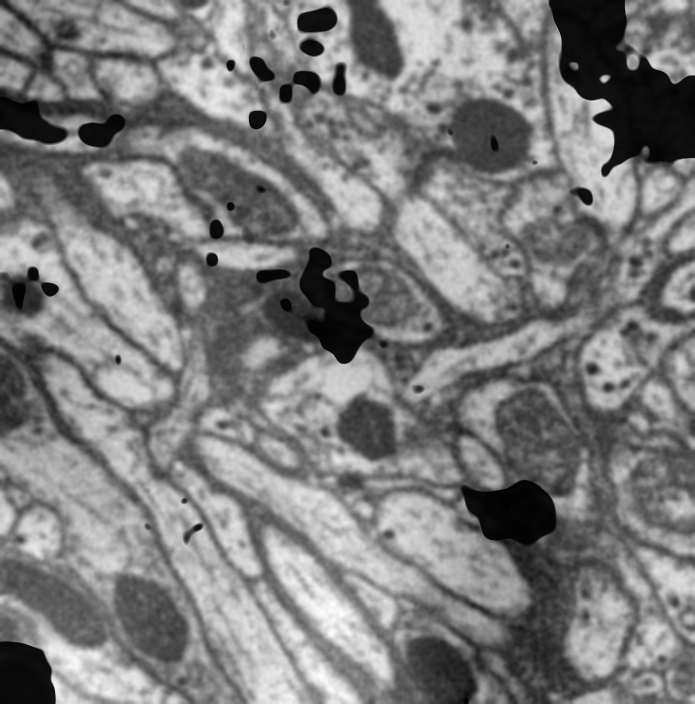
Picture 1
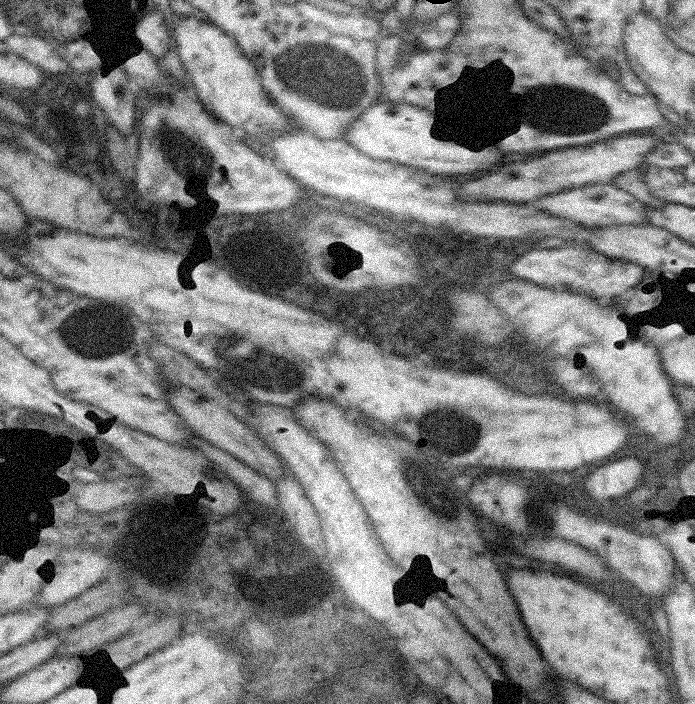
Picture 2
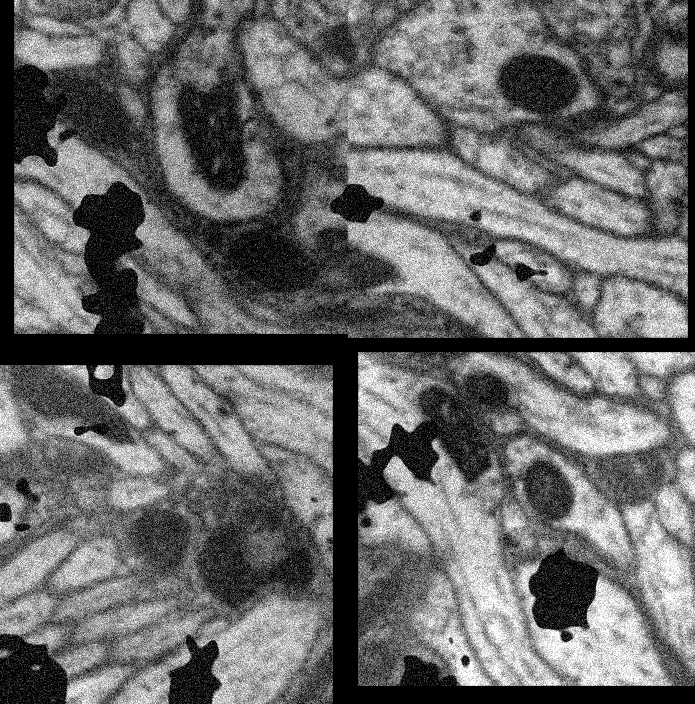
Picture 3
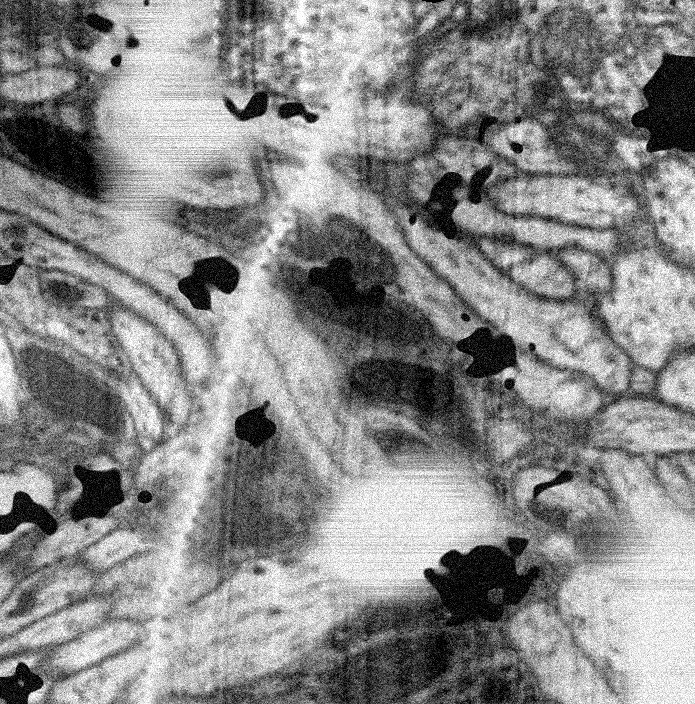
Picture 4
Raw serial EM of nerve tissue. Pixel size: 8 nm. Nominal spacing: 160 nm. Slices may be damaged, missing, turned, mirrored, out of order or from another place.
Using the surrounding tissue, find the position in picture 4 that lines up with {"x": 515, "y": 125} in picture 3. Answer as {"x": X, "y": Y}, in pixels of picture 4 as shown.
{"x": 525, "y": 139}

